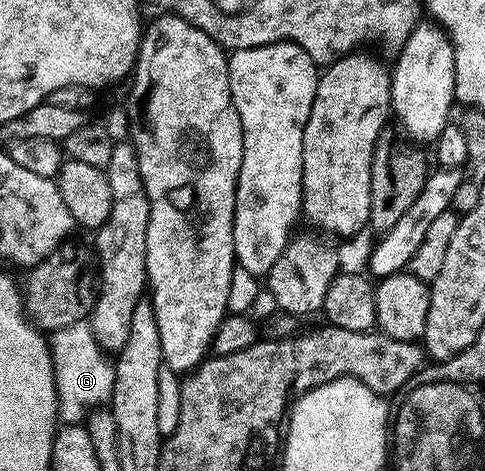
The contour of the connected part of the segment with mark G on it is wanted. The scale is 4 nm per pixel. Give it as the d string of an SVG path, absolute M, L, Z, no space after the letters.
M90 321L69 324L69 328L54 331L49 341L59 397L59 418L66 424L77 425L92 410L106 407L110 403L115 383L115 364L97 344Z

